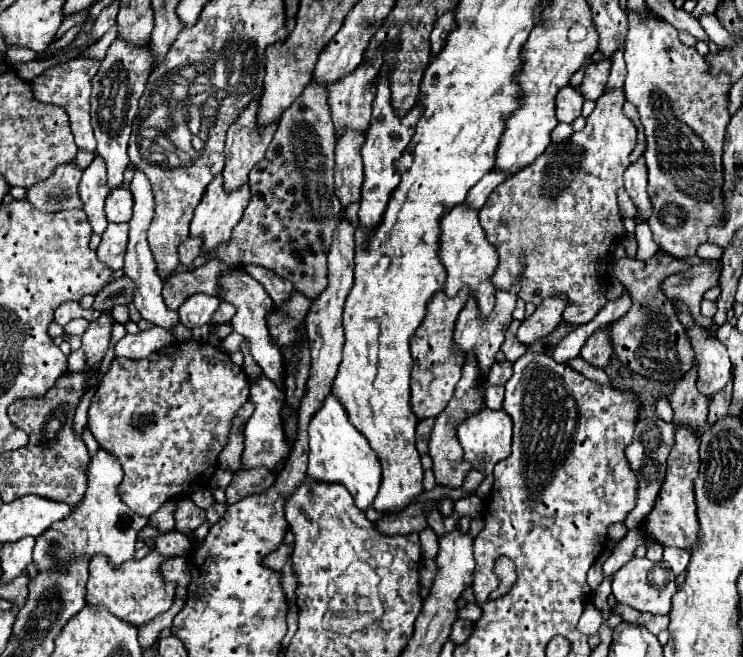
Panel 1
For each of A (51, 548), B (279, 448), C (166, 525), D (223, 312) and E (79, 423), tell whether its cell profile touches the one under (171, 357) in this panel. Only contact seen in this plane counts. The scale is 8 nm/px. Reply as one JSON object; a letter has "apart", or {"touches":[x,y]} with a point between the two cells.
{"A":{"touches":[120,483]},"B":{"touches":[249,389]},"C":{"touches":[160,507]},"D":"apart","E":{"touches":[88,405]}}

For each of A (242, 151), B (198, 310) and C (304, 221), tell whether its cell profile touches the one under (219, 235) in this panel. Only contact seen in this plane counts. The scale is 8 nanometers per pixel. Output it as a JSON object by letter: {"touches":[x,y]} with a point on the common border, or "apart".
{"A":{"touches":[227,189]},"B":"apart","C":{"touches":[235,225]}}

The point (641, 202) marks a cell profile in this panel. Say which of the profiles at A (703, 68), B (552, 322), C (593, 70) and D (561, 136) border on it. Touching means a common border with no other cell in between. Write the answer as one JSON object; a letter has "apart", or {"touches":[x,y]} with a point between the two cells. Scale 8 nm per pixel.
{"A":{"touches":[647,187]},"B":"apart","C":"apart","D":"apart"}

